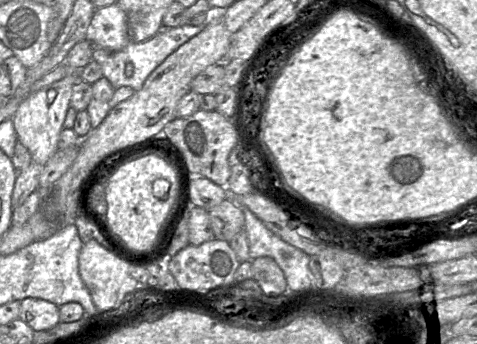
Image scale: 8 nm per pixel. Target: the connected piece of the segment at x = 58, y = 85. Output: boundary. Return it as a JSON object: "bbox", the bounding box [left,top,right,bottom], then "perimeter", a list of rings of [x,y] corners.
{"bbox":[12,73,79,165],"perimeter":[[[70,73],[63,79],[29,95],[18,107],[12,121],[20,141],[30,152],[32,160],[45,165],[58,150],[58,140],[70,107],[73,86],[79,81],[78,73]]]}

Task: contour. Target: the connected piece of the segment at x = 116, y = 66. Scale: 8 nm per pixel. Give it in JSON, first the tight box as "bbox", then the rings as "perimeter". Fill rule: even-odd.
{"bbox":[93,21,208,91],"perimeter":[[[205,21],[200,26],[192,26],[189,23],[176,28],[162,27],[151,39],[135,43],[130,42],[126,47],[117,52],[109,52],[105,49],[94,47],[93,60],[95,60],[103,71],[103,76],[111,83],[116,90],[123,86],[139,91],[147,77],[174,51],[181,45],[199,34],[208,25]]]}

